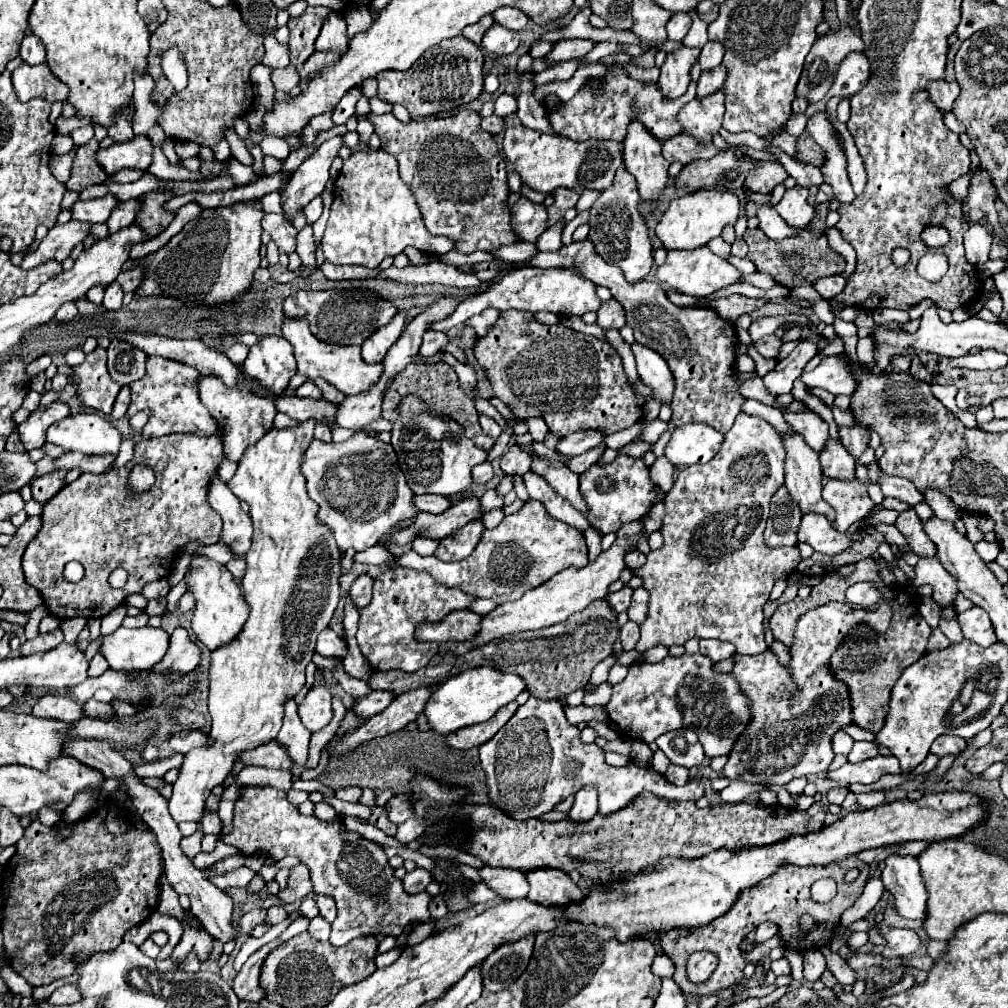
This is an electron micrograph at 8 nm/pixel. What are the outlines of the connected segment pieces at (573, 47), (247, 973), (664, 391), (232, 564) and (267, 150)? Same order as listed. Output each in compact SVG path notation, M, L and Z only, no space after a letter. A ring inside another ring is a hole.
M567 39L567 41L557 41L553 43L553 49L549 55L545 55L545 61L549 65L557 65L569 59L579 59L585 53L589 53L597 43L591 39Z
M275 939L267 945L263 945L261 949L257 949L249 959L247 963L243 965L243 969L237 973L235 977L235 983L233 983L233 991L237 993L237 997L241 1001L261 1001L265 999L265 991L261 989L259 985L259 975L261 975L261 963L263 959L269 955L271 949L275 949L277 945L281 945L283 941L281 939Z
M633 343L631 351L635 355L637 371L643 379L643 383L653 389L653 397L659 399L661 403L669 403L673 397L675 383L673 383L673 375L669 371L669 365L665 363L665 359L661 355L657 355L657 351L653 351L649 347L641 347L641 343Z
M233 559L225 565L229 569L229 573L233 575L233 579L239 583L239 579L245 575L245 561L243 559Z
M265 137L261 143L261 149L265 155L273 155L281 161L285 161L289 157L289 143L279 137Z

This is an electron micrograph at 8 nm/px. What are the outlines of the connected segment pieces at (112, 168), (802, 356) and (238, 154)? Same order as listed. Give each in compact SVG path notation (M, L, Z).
M147 135L133 137L131 141L113 143L107 149L97 151L97 163L107 175L115 175L121 169L141 169L147 171L153 161L153 143Z
M803 341L799 343L791 355L787 355L785 359L777 361L777 367L767 373L763 377L765 387L769 389L769 393L773 395L781 395L781 393L791 393L793 381L797 377L801 377L803 367L819 353L819 345L811 343L811 341Z
M227 129L227 131L225 131L225 139L229 141L232 156L234 156L239 162L241 162L244 165L253 165L253 156L246 148L243 140L239 138L239 135L237 135L237 133L233 131L233 129Z

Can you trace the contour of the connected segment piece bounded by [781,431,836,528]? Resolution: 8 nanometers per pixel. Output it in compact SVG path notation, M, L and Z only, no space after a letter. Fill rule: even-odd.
M795 431L781 433L785 447L785 485L791 497L799 503L803 515L815 512L826 514L836 528L835 509L823 501L823 473L819 465L819 453L807 447L807 443Z

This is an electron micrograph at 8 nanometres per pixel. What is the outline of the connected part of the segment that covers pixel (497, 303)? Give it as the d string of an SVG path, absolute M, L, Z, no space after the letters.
M523 267L513 271L511 275L505 275L497 283L493 283L489 289L475 297L467 297L457 305L453 315L445 321L436 322L428 327L436 331L447 331L463 321L467 321L473 315L479 315L483 309L495 307L499 311L507 309L519 309L519 311L551 311L555 315L583 315L587 311L597 311L601 307L601 299L595 293L595 283L589 283L587 279L579 277L577 273L569 269L535 269L535 267Z

